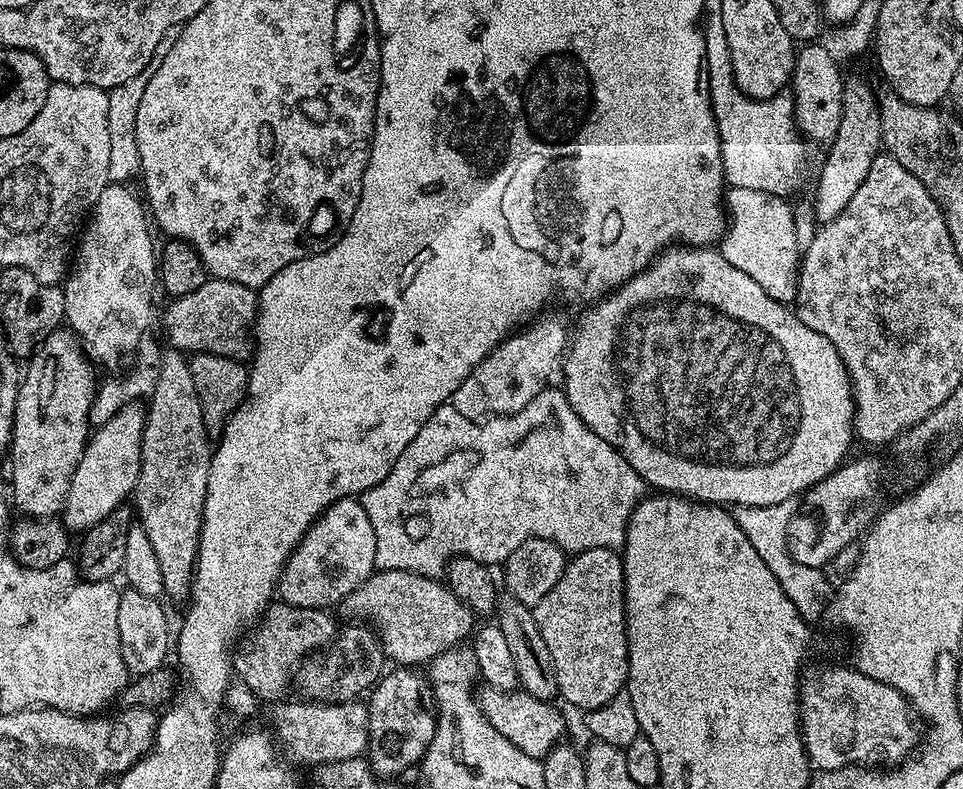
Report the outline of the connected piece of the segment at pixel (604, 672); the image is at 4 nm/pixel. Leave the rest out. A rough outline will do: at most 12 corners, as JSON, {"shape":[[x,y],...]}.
{"shape":[[591,548],[532,609],[559,699],[628,682],[624,562]]}

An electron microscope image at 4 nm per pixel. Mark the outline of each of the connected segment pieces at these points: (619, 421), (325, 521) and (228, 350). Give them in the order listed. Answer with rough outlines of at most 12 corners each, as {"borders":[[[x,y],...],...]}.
{"borders":[[[715,247],[585,308],[574,414],[649,489],[845,463],[832,343]],[[359,499],[334,502],[290,554],[283,603],[331,609],[376,568]],[[209,278],[164,312],[173,349],[247,361],[258,292]]]}

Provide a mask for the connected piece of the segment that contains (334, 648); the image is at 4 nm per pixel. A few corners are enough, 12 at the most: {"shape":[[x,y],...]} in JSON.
{"shape":[[369,625],[343,627],[298,669],[301,697],[359,699],[386,657]]}

